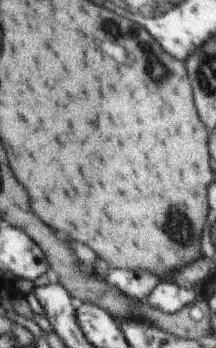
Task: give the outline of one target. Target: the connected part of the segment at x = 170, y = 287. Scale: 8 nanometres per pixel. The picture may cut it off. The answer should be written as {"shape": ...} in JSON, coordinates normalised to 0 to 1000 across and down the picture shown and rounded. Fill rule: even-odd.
{"shape":[[[736,813],[671,856],[704,885],[796,902],[903,865],[912,842],[880,822],[829,813]]]}

